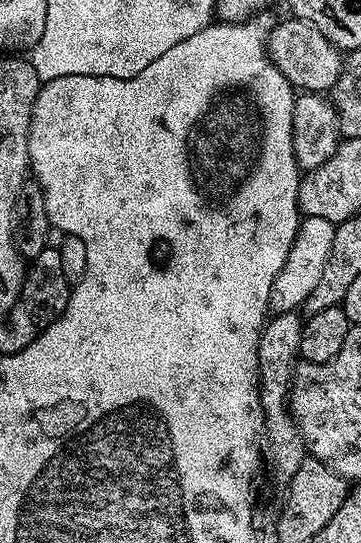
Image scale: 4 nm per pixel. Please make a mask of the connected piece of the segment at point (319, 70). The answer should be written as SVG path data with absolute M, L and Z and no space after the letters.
M287 17L283 23L277 23L273 24L268 36L270 60L274 62L276 69L280 69L280 73L295 89L306 93L329 92L342 72L343 52L333 47L328 37L324 37L324 33L320 33L320 29L316 29L316 25L308 21Z

